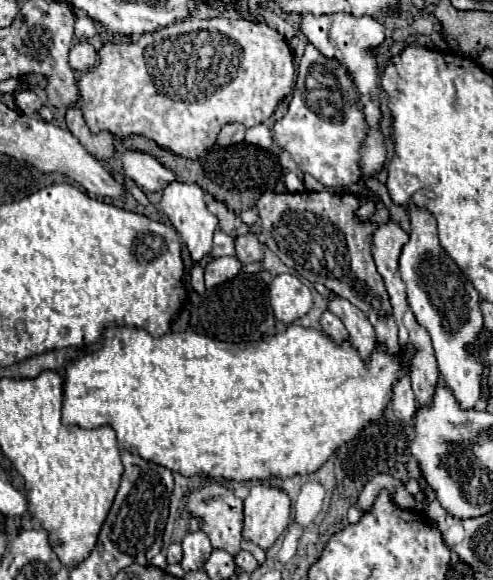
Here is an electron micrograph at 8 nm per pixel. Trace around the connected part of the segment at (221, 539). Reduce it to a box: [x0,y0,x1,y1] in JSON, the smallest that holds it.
[185,480,243,556]

